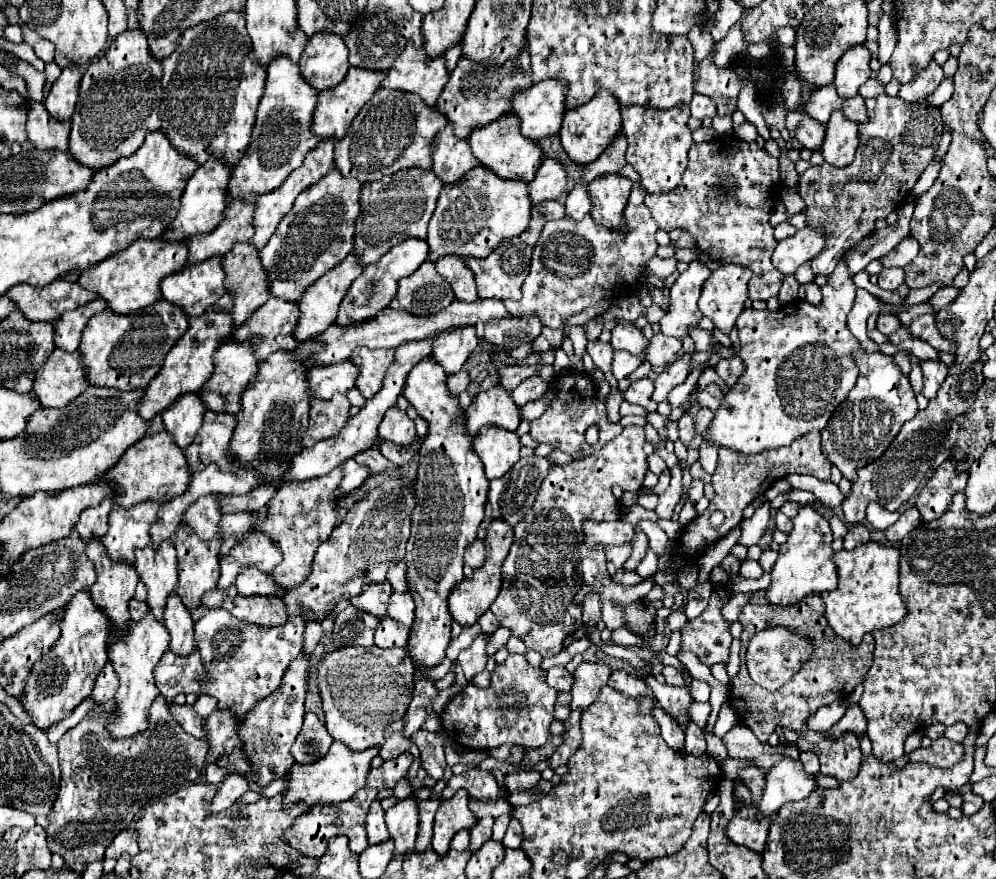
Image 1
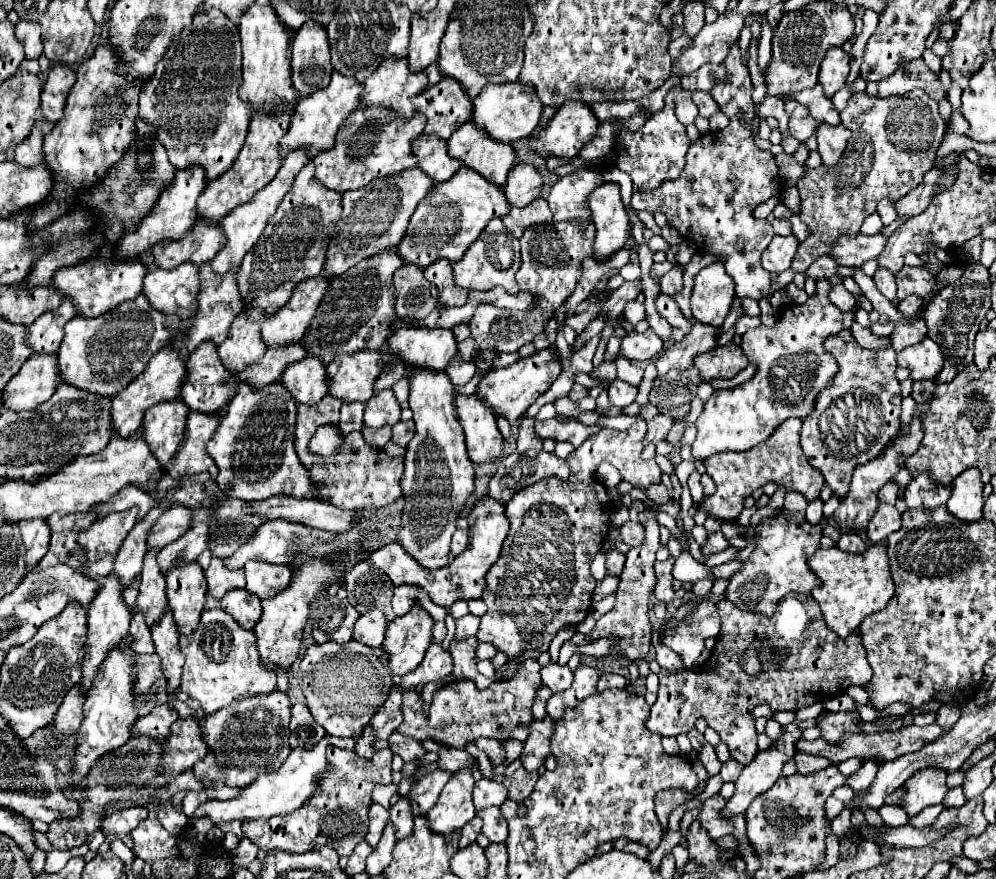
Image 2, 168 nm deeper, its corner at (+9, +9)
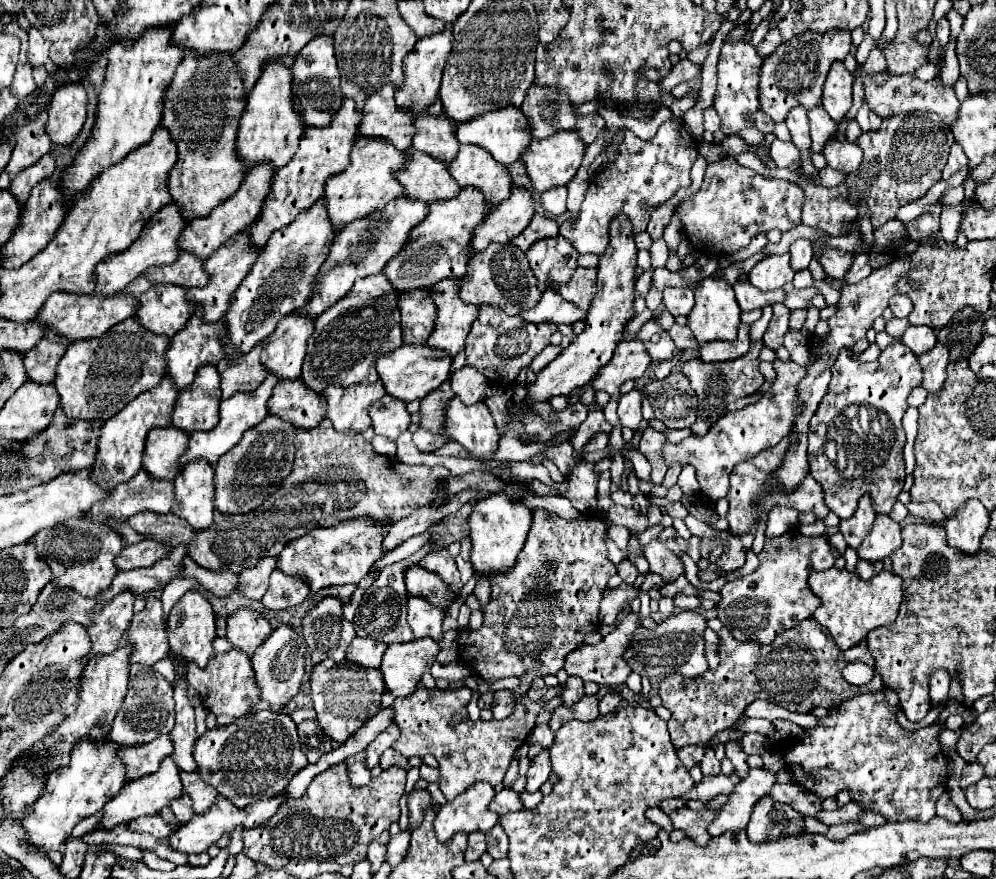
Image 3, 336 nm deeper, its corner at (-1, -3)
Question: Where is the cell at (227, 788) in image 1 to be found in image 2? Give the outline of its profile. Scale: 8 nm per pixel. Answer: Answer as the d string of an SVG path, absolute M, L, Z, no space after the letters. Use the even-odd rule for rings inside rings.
M197 790L197 792L187 792L185 794L185 798L183 798L183 812L185 812L185 816L191 816L195 810L197 810L197 806L199 804L203 804L207 800L207 796L205 796L205 790Z

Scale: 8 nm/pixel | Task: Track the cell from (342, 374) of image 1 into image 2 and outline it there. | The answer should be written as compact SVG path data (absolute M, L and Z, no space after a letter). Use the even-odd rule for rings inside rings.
M299 360L295 364L289 364L283 374L277 378L279 384L283 384L295 402L299 404L317 404L325 394L325 368L317 364L317 360Z

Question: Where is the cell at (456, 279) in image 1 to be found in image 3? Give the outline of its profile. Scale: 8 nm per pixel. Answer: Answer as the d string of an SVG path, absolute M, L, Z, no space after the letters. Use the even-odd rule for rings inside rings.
M457 278L441 280L439 284L435 284L433 300L439 308L439 314L435 322L435 332L429 336L427 346L447 350L451 356L455 356L463 350L467 332L471 330L479 308L461 302Z

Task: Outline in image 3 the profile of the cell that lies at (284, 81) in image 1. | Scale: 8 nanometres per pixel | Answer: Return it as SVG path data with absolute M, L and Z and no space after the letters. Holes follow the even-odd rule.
M257 164L255 168L251 168L241 184L241 188L229 198L225 200L221 206L217 206L211 214L203 216L203 218L195 218L187 224L187 228L183 230L181 238L179 238L179 248L197 254L201 260L207 260L219 246L227 244L231 240L233 234L243 232L245 228L249 228L255 218L261 212L261 204L267 198L267 194L271 194L271 176L273 176L275 168L271 168L271 164Z

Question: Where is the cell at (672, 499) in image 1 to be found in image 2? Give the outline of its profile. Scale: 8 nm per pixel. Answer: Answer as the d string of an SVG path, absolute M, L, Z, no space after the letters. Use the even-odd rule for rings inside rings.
M645 510L643 512L645 518L647 518L647 524L645 524L645 532L647 532L647 538L645 538L645 544L641 548L631 548L627 552L627 562L625 562L625 568L621 572L621 582L619 582L619 588L617 588L617 604L611 612L603 614L595 628L591 630L591 634L587 636L589 642L595 642L599 638L609 638L609 636L617 636L619 640L613 644L613 656L617 658L629 658L629 660L641 660L649 654L649 648L651 648L651 622L649 622L649 602L651 602L651 596L653 596L653 588L655 588L655 552L659 550L659 524L655 520L655 514L651 510Z

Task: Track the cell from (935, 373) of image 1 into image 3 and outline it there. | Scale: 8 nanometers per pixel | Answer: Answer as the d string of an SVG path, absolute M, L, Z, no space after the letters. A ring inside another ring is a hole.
M937 344L931 352L919 356L919 364L923 370L921 386L927 392L939 392L947 380L947 364L949 364L949 350L943 344Z

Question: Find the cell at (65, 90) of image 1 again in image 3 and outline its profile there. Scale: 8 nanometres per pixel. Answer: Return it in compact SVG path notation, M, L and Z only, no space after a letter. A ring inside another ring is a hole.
M81 82L63 84L49 104L47 134L55 144L71 144L81 132L87 112L87 90Z

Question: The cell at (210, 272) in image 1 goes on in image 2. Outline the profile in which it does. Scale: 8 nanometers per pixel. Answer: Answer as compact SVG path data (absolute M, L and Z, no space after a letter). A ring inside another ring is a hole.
M181 264L173 270L155 268L147 272L143 282L143 294L147 302L163 312L179 318L189 318L197 312L197 288L199 268L195 264Z

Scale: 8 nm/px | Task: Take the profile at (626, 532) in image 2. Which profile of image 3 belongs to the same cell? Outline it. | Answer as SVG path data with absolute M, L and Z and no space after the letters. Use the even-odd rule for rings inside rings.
M651 540L645 548L643 554L651 566L651 572L657 572L663 576L665 582L669 582L671 578L675 580L679 574L683 574L683 564L681 560L659 540Z

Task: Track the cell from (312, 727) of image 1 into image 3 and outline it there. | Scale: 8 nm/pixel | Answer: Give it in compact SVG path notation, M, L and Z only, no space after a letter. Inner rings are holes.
M303 720L297 728L301 738L301 748L309 764L319 762L319 758L331 750L331 738L315 724L315 720Z

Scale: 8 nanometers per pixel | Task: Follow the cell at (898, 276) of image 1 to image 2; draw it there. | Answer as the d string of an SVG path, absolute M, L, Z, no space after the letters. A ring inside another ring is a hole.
M877 270L875 276L873 276L873 280L875 280L875 284L877 284L877 290L879 290L885 298L889 298L889 300L895 298L897 286L895 286L895 276L893 276L891 272L881 272L881 270Z

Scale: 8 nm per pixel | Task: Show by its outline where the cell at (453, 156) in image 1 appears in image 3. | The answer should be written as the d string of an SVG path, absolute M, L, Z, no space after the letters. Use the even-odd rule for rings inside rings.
M413 148L407 164L395 174L395 178L405 186L407 196L423 202L453 198L461 190L459 184L455 184L455 178L447 172L447 164Z

